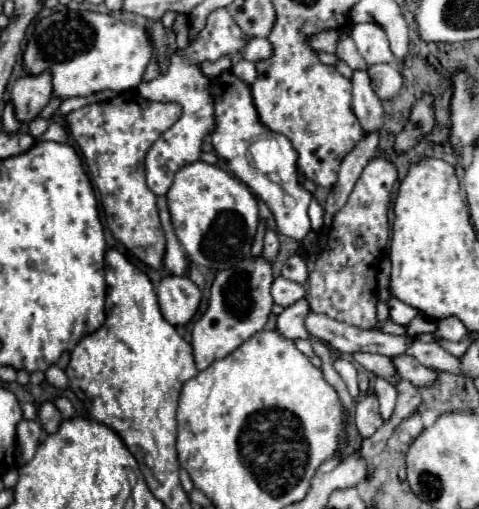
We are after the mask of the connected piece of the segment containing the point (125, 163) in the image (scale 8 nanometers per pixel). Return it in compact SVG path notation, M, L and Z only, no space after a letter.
M136 90L118 94L100 104L88 104L68 114L70 136L82 150L92 182L98 188L100 202L106 216L106 226L112 236L142 264L160 270L164 262L166 240L158 220L156 196L146 186L144 156L150 146L166 132L178 118L182 108L178 104L162 104L144 100Z

